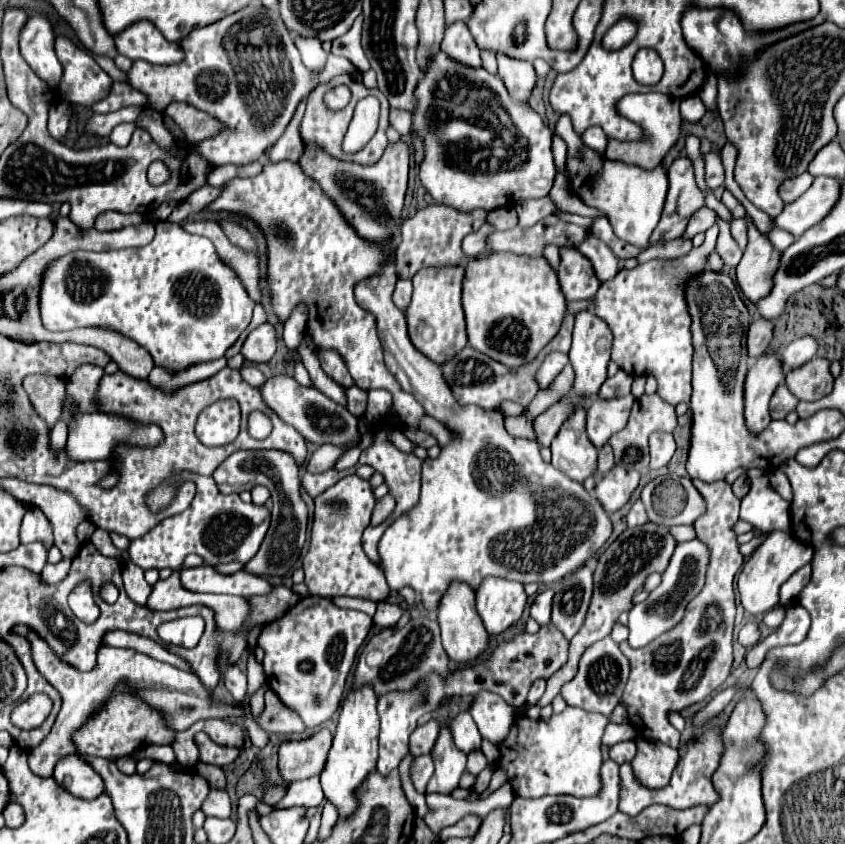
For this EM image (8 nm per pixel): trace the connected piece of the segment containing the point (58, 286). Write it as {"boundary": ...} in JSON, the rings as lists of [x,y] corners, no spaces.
{"boundary":[[[158,222],[156,224],[156,236],[148,246],[142,248],[126,248],[120,250],[110,250],[103,252],[72,252],[56,262],[52,262],[44,274],[44,282],[42,282],[42,290],[40,290],[40,312],[42,312],[42,322],[46,330],[52,332],[60,332],[60,330],[74,330],[74,328],[106,328],[106,330],[116,330],[122,336],[134,340],[136,344],[140,344],[142,348],[146,348],[150,352],[150,356],[154,358],[156,366],[166,368],[168,372],[180,372],[186,370],[190,366],[202,364],[202,362],[210,362],[216,358],[222,358],[224,352],[238,340],[238,336],[248,328],[250,320],[252,320],[252,310],[254,310],[254,300],[248,298],[240,278],[226,266],[222,264],[222,260],[218,258],[216,250],[211,241],[205,237],[186,234],[186,231],[180,224],[170,224],[170,222]]]}

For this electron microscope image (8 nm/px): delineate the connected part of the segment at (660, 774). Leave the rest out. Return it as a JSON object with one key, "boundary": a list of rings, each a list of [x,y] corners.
{"boundary":[[[638,738],[636,744],[638,744],[638,754],[632,760],[634,776],[646,788],[666,786],[674,766],[678,764],[678,750],[646,738]]]}

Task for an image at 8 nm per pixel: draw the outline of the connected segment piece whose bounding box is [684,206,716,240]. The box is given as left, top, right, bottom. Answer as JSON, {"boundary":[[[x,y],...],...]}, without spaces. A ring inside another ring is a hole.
{"boundary":[[[702,206],[698,212],[694,212],[694,216],[690,218],[690,224],[686,226],[686,240],[692,240],[696,234],[704,232],[704,228],[710,228],[716,224],[716,212]]]}

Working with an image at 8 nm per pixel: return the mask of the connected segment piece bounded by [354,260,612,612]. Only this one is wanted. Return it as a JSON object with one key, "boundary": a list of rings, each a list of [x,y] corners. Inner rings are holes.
{"boundary":[[[390,260],[390,264],[386,264],[378,276],[370,276],[370,280],[362,280],[354,286],[354,298],[376,318],[386,368],[400,382],[402,390],[410,392],[422,404],[428,416],[434,416],[454,432],[454,440],[442,446],[438,458],[424,460],[418,504],[410,512],[398,516],[380,538],[378,552],[388,586],[392,590],[412,586],[416,594],[420,594],[424,608],[434,612],[452,580],[464,580],[472,588],[478,588],[486,576],[500,576],[522,584],[548,584],[578,570],[612,534],[612,522],[602,504],[592,498],[580,482],[562,476],[562,472],[558,472],[552,464],[546,464],[540,456],[540,446],[536,440],[510,436],[504,428],[502,412],[484,410],[470,404],[462,406],[454,400],[446,378],[442,376],[442,368],[430,358],[418,354],[418,350],[410,344],[404,312],[392,302],[396,280],[398,276],[394,270],[394,260]]]}

